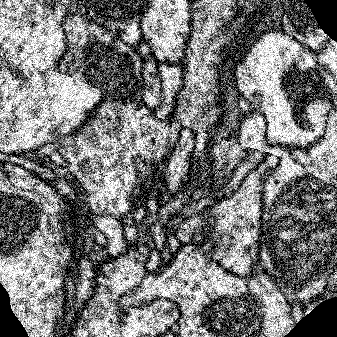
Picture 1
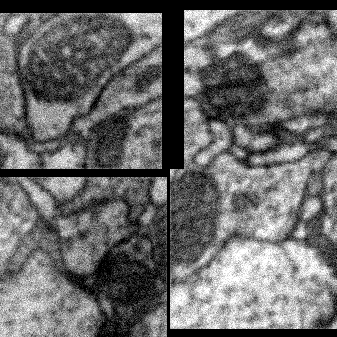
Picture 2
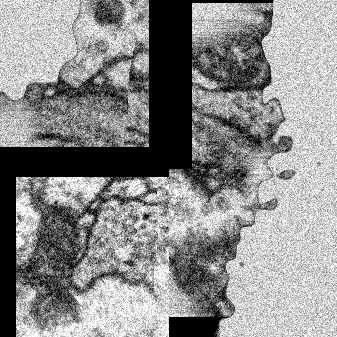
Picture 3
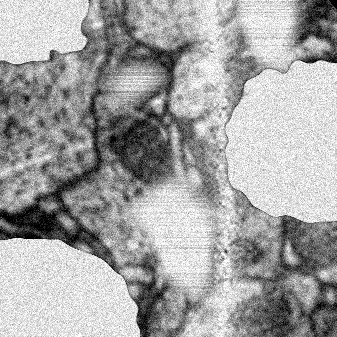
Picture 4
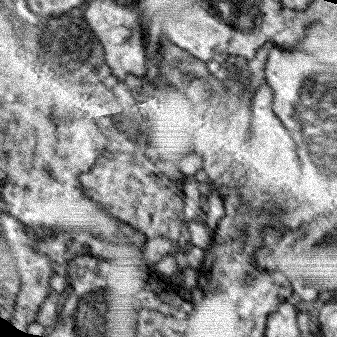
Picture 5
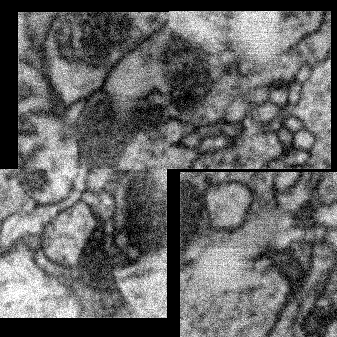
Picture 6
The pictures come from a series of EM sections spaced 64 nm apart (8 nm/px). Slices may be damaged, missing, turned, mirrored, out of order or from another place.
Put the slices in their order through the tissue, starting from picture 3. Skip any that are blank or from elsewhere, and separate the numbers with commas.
3, 1, 4, 5, 2, 6

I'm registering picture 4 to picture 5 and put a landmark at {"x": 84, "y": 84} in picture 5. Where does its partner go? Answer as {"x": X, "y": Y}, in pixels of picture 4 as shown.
{"x": 146, "y": 112}

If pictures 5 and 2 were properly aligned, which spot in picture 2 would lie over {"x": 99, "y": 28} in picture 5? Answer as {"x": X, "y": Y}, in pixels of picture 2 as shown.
{"x": 99, "y": 259}

